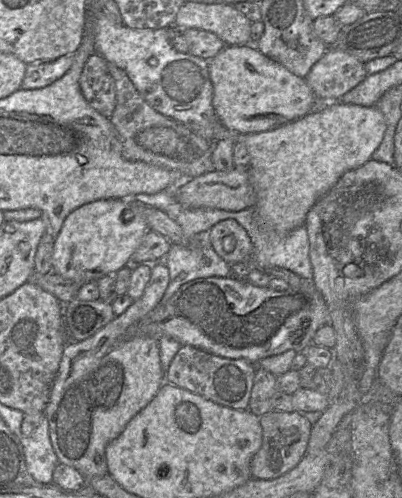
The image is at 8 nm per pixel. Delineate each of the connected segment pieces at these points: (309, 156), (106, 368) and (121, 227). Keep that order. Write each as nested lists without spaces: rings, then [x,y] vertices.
[[[342,102],[263,132],[241,134],[220,121],[183,125],[209,141],[228,139],[246,146],[250,156],[249,180],[257,199],[256,217],[262,225],[279,233],[288,233],[304,225],[311,208],[345,172],[371,159],[386,131],[385,118],[376,106]]]
[[[152,263],[151,277],[141,298],[134,300],[123,314],[114,318],[90,338],[79,342],[70,341],[65,345],[44,415],[48,420],[49,436],[58,462],[75,468],[86,480],[108,474],[106,446],[124,431],[131,419],[153,400],[166,382],[166,373],[160,361],[159,339],[128,338],[126,333],[130,326],[159,304],[169,282],[169,269],[165,263]]]
[[[112,198],[96,200],[72,211],[54,241],[53,273],[79,283],[88,283],[115,275],[124,266],[132,265],[133,253],[150,231],[143,217],[145,207],[149,206]]]

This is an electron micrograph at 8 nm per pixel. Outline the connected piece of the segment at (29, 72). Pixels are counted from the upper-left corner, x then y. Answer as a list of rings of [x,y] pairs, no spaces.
[[[70,54],[53,61],[27,64],[21,89],[41,89],[51,85],[67,73],[73,64],[73,59],[73,54]]]

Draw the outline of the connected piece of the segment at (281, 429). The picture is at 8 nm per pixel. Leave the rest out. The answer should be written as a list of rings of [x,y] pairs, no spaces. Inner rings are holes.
[[[272,411],[261,416],[259,422],[262,428],[262,445],[251,460],[251,476],[254,479],[273,480],[295,468],[303,459],[307,452],[312,424],[296,411]]]

